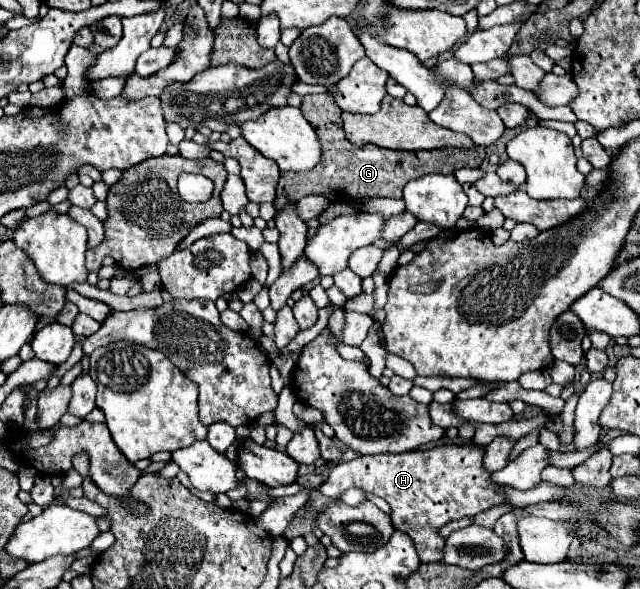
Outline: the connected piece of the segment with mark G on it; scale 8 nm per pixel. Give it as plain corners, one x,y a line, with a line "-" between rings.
330,93
322,95
306,95
302,99
302,113
308,119
308,123
318,133
318,139
322,143
322,159
320,163
306,173
290,173
284,171
278,181
278,193
276,193
276,209
284,205
288,199
298,201
306,195
328,195
332,201
344,201
352,203
356,199
366,197
392,197
400,199
402,189
408,181
428,175
428,173
444,173
450,175
462,167
474,169
482,163
482,147
442,147
432,151
392,151
382,147
352,147
344,135
344,129
340,127
340,107
334,103
334,97

